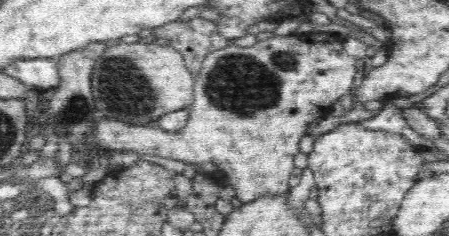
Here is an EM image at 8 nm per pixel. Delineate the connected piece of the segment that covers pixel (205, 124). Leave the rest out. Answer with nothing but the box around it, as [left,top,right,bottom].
[94,31,359,204]

